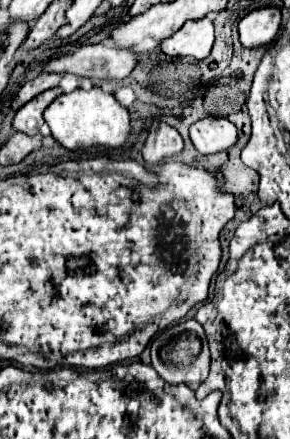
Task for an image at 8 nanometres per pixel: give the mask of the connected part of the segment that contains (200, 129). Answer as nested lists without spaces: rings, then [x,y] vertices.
[[[207,117],[191,125],[191,141],[201,155],[227,151],[237,143],[237,129],[227,119]]]

